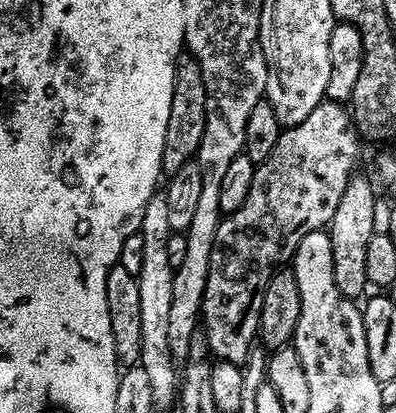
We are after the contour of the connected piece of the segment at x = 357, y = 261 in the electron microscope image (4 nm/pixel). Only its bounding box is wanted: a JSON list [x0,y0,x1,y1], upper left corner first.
[328,175,379,299]

